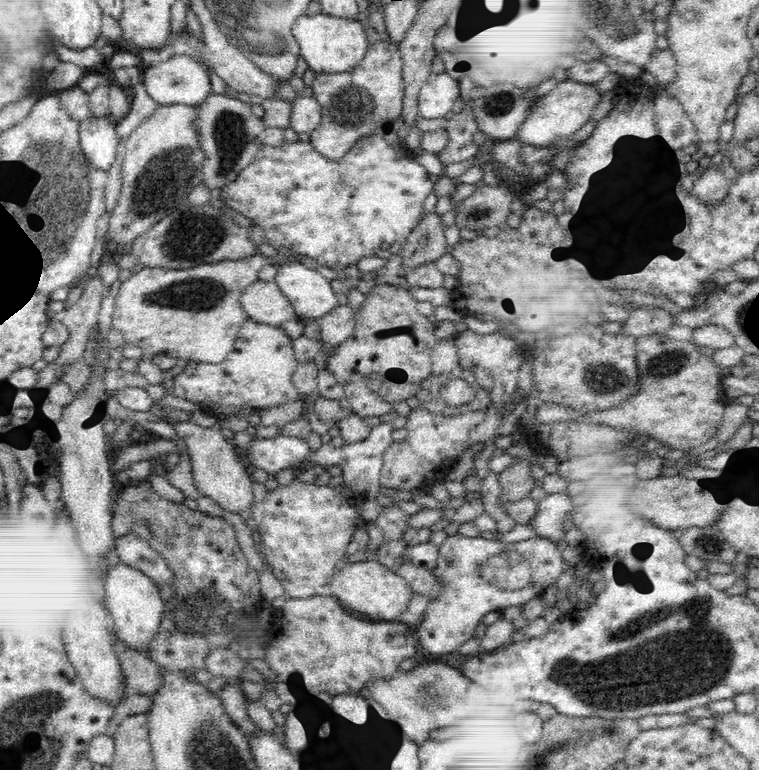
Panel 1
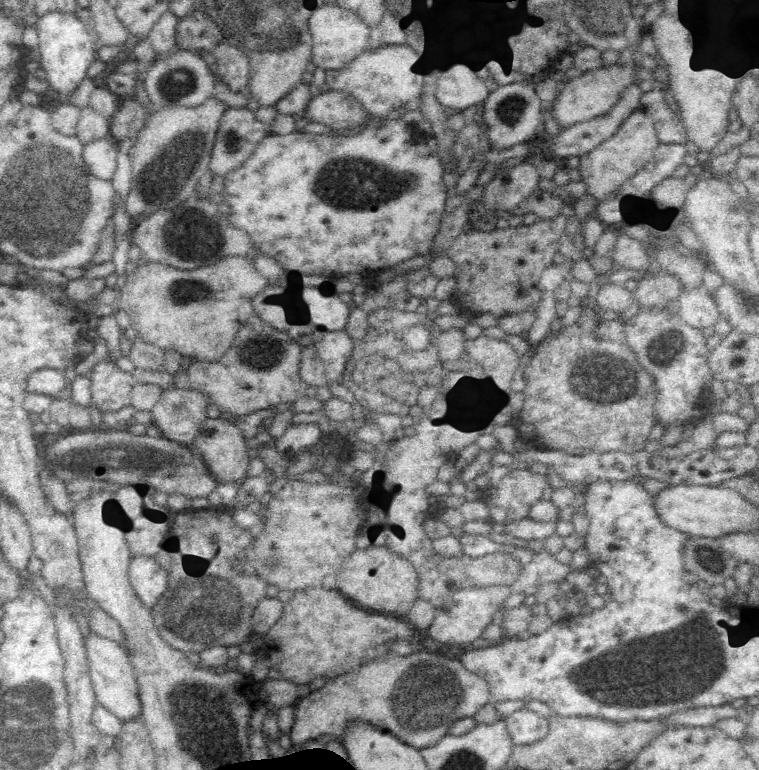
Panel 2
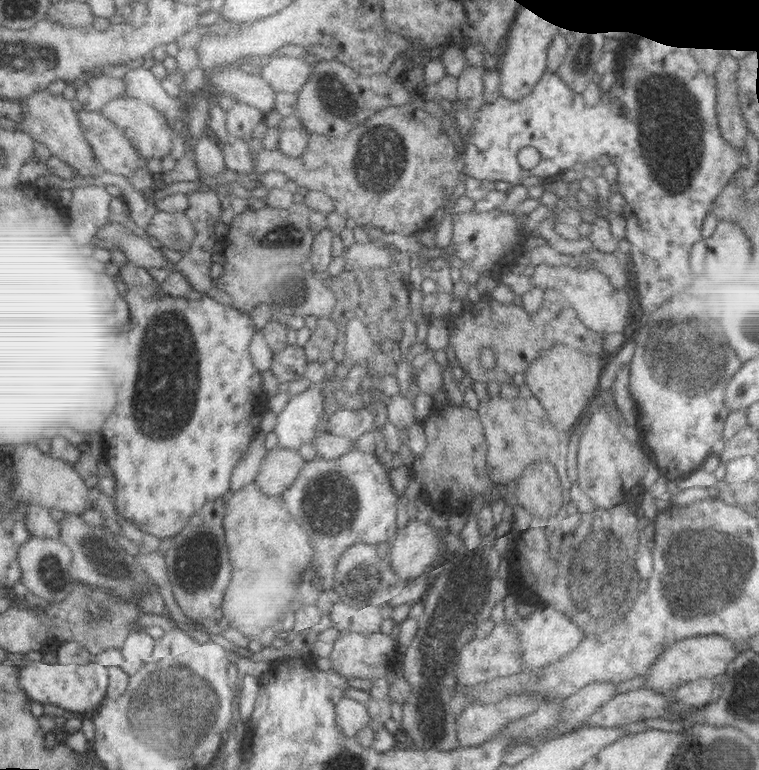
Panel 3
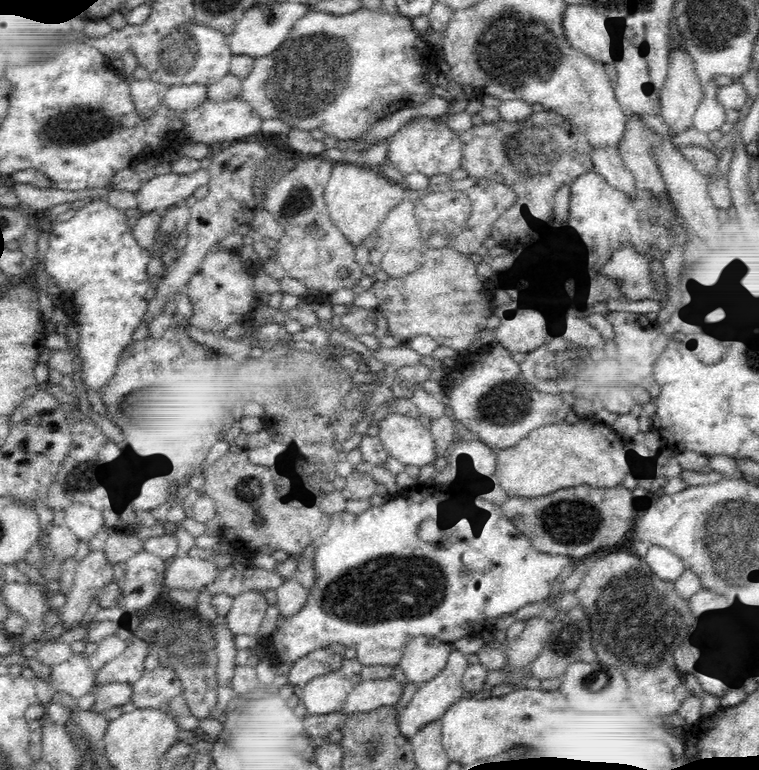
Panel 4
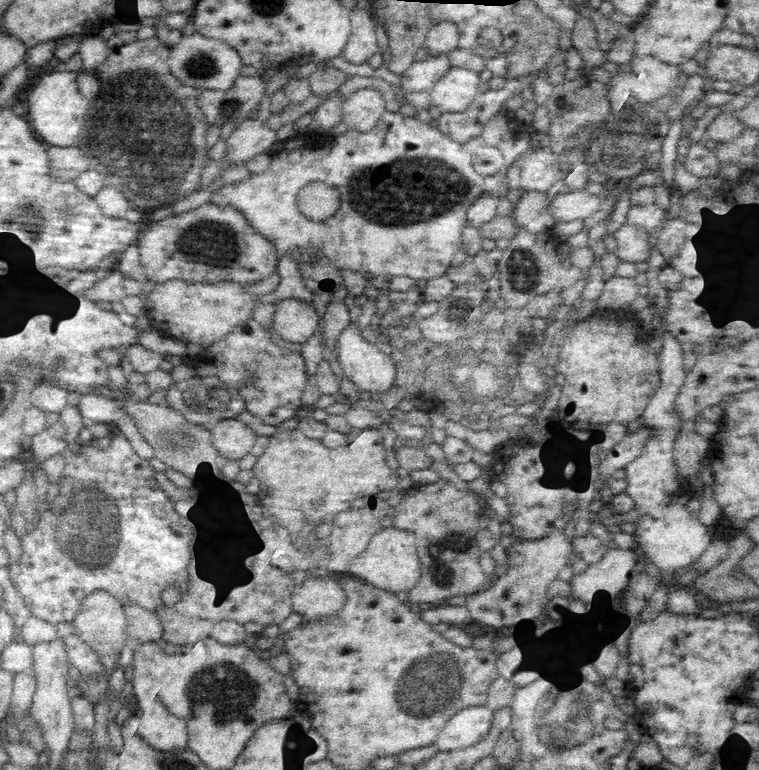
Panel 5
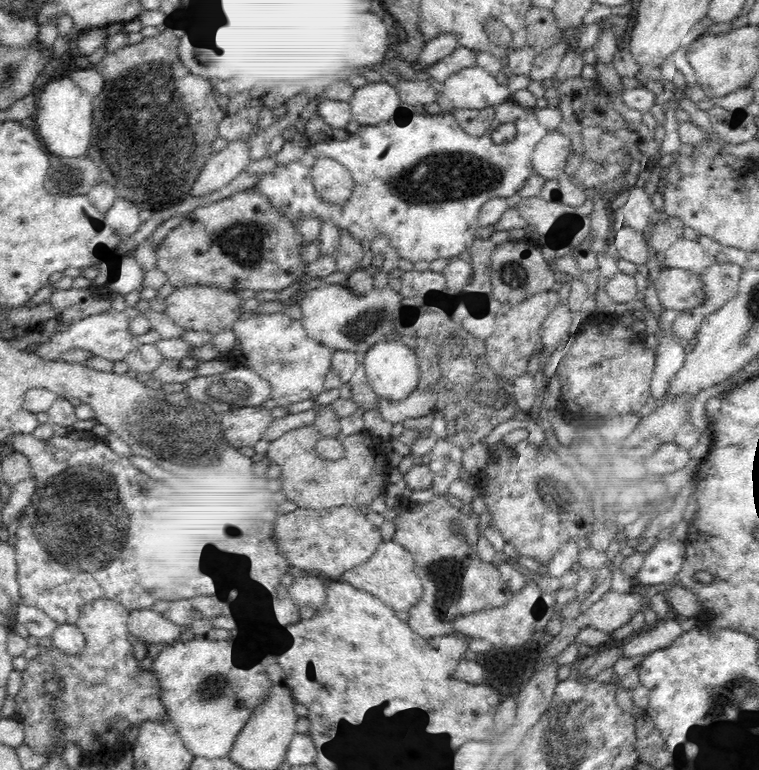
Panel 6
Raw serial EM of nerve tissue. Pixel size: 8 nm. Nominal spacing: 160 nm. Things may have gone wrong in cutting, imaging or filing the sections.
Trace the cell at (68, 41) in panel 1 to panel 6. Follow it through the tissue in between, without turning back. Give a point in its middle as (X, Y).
(64, 115)

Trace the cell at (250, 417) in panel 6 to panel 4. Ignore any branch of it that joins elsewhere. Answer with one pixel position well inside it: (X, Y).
(524, 331)

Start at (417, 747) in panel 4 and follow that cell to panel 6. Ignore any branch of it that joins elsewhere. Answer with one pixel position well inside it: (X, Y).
(364, 43)

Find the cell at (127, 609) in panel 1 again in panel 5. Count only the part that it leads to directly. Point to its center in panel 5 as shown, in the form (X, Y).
(103, 534)

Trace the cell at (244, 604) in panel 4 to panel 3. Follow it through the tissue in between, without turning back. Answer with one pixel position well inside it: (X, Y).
(172, 230)

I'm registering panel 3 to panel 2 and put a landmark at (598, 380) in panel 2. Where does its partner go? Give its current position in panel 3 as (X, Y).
(377, 167)

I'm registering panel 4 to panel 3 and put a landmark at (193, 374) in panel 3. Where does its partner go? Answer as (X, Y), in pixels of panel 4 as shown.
(396, 561)

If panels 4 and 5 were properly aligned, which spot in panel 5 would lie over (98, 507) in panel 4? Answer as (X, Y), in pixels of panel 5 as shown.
(679, 279)

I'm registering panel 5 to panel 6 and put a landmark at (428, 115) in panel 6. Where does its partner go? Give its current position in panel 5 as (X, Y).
(417, 121)

